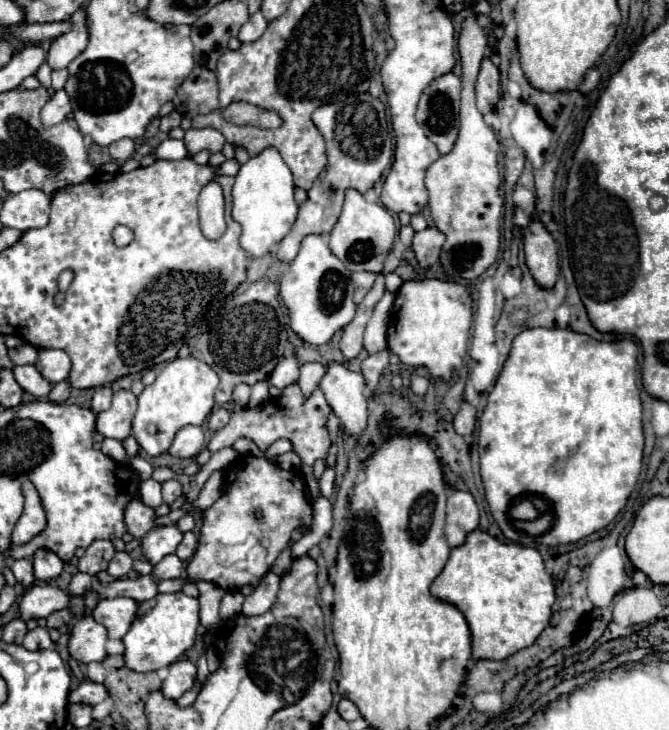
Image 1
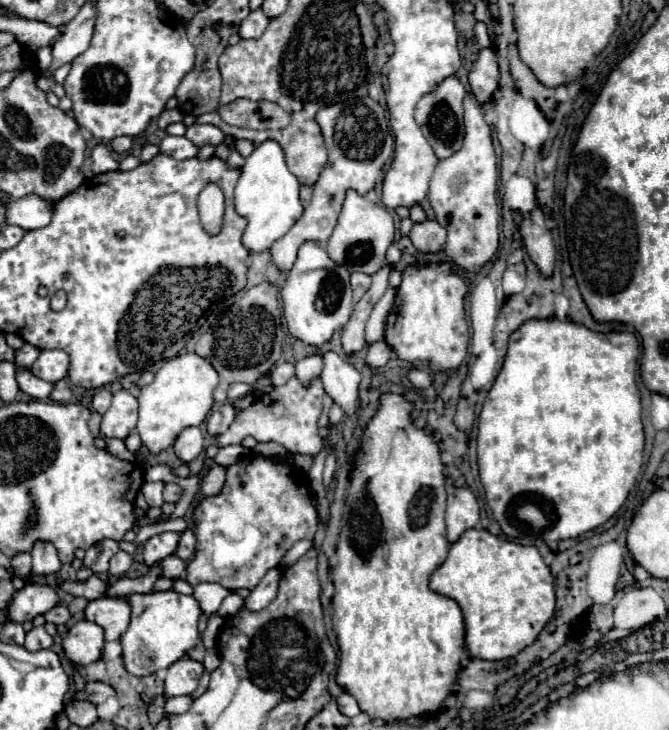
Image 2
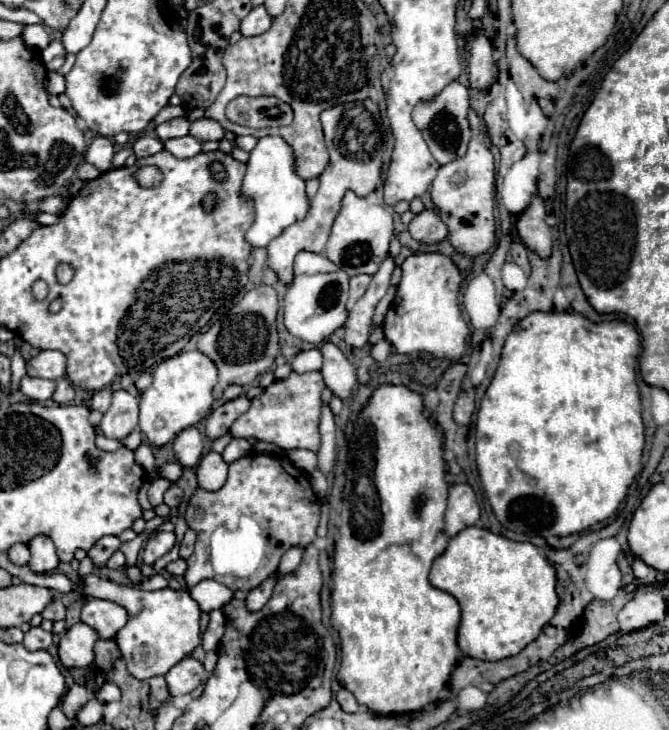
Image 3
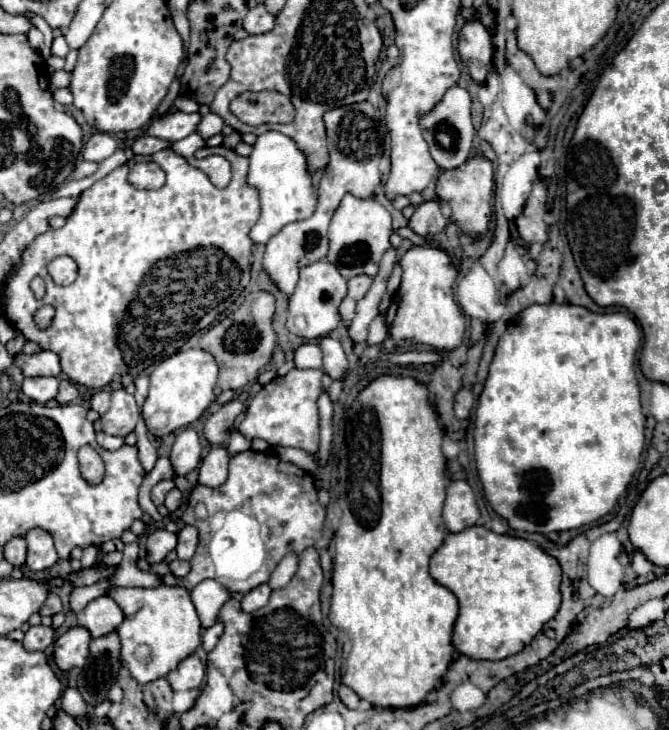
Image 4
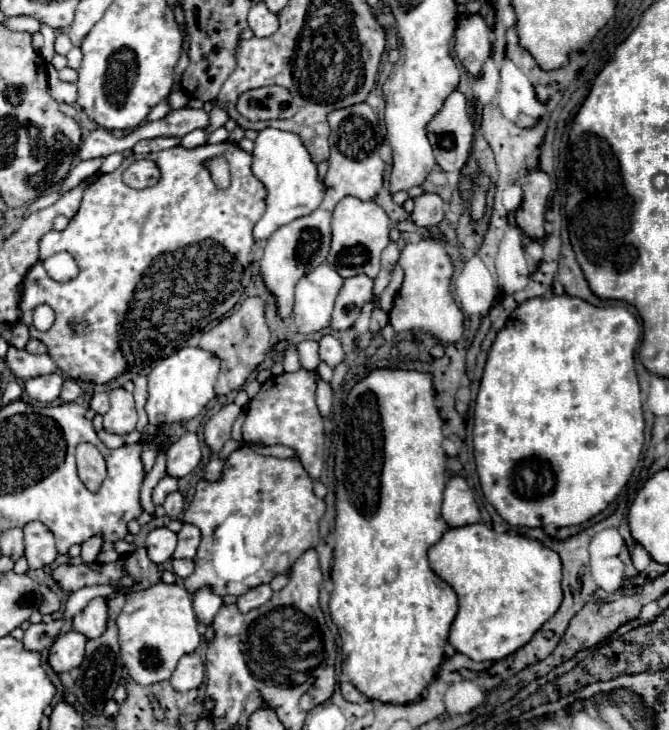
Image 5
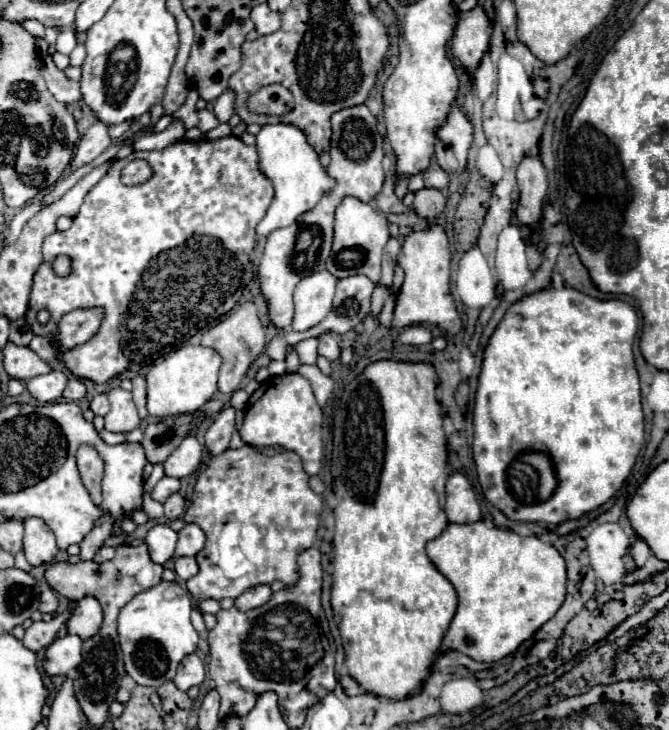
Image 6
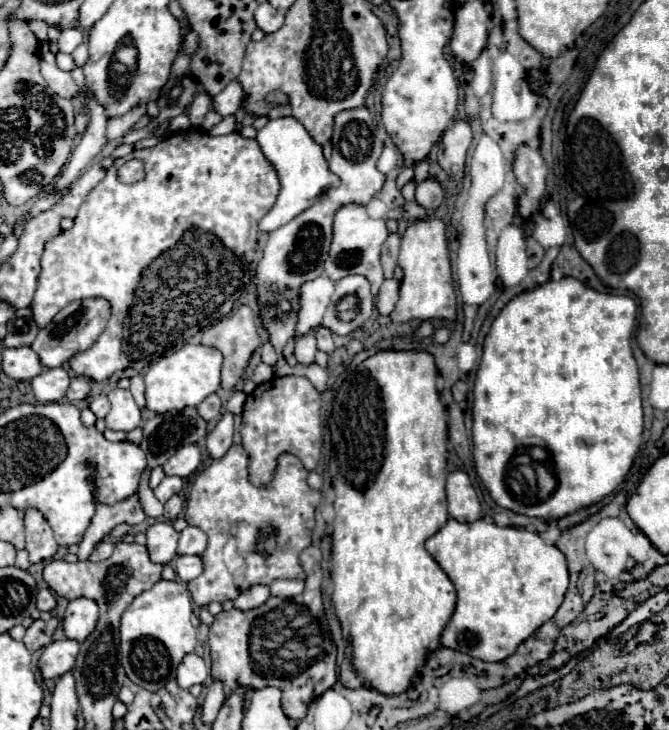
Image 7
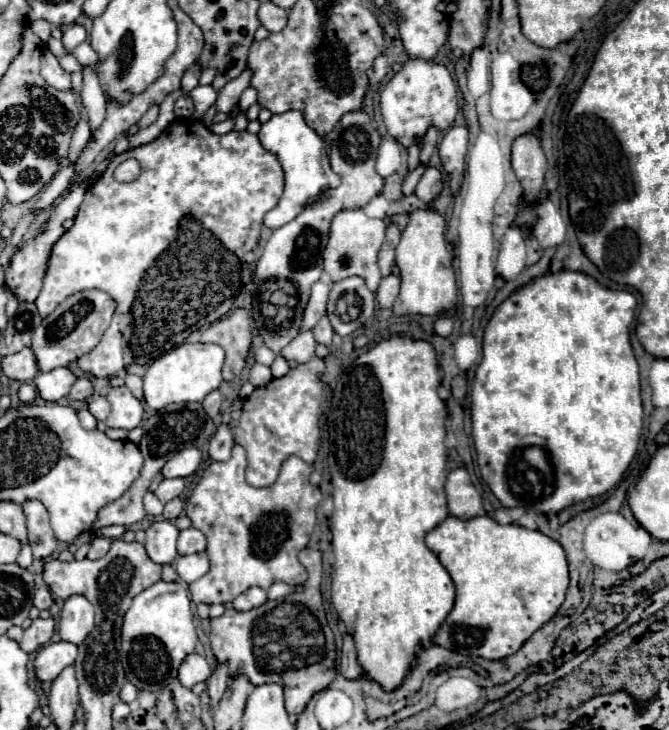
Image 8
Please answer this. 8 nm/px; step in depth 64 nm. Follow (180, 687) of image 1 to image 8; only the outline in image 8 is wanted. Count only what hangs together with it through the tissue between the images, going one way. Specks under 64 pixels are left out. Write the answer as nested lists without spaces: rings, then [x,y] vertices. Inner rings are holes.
[[[192,652],[192,654],[188,654],[188,658],[184,658],[184,662],[180,666],[178,678],[180,678],[182,686],[192,688],[194,684],[208,680],[210,674],[212,674],[212,670],[210,670],[206,658],[200,656],[200,654],[196,654],[196,652]]]

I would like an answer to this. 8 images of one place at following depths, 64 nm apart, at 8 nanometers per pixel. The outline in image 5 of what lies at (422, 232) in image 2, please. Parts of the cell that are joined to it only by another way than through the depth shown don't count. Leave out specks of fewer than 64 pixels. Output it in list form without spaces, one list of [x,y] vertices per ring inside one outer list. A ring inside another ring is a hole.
[[[424,192],[418,198],[414,198],[414,210],[412,210],[410,218],[422,228],[436,226],[444,216],[442,206],[444,206],[444,200],[438,194]]]

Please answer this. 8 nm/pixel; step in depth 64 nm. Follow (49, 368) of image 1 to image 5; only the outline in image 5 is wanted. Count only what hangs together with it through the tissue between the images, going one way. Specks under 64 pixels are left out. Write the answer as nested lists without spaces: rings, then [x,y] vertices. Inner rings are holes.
[[[8,346],[6,366],[10,368],[10,372],[16,378],[22,378],[22,380],[30,380],[30,378],[36,378],[36,376],[52,374],[52,372],[58,370],[58,366],[54,364],[54,360],[48,354],[36,356],[36,354],[30,354],[26,350],[18,350],[14,346]]]

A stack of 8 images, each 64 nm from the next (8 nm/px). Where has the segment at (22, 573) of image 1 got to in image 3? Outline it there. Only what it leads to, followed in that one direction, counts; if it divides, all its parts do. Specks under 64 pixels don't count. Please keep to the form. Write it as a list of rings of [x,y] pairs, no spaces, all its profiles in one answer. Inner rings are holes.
[[[16,544],[16,546],[12,546],[12,548],[8,550],[8,560],[14,562],[14,564],[18,564],[18,566],[28,564],[28,560],[30,560],[28,546],[24,546],[24,544]]]

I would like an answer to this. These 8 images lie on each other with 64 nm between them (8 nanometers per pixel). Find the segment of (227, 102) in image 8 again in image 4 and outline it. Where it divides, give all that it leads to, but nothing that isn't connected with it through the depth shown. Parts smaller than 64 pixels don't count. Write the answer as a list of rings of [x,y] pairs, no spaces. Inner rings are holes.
[[[210,112],[208,116],[202,116],[202,122],[198,124],[196,132],[200,132],[202,138],[210,138],[210,136],[222,132],[222,128],[224,128],[224,120],[218,114]]]

